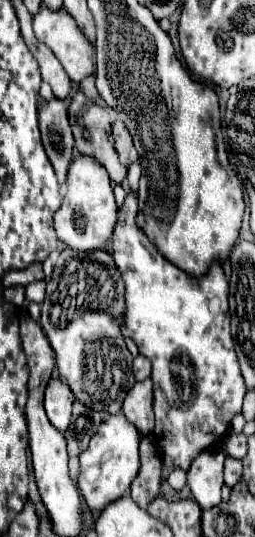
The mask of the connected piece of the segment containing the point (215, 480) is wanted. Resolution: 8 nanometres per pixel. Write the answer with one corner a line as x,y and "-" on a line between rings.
212,449
198,453
196,461
192,461
186,473
186,485
190,487
194,499
202,509
214,507
220,503
220,487
224,485
222,465
224,465
224,451

